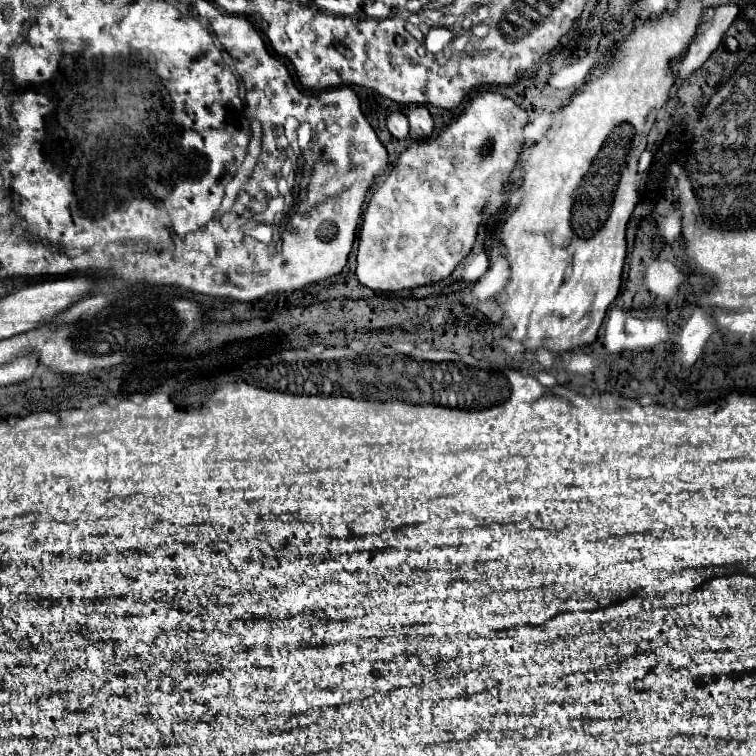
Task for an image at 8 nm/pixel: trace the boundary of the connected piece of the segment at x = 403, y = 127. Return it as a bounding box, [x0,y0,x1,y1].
[386,111,408,139]

